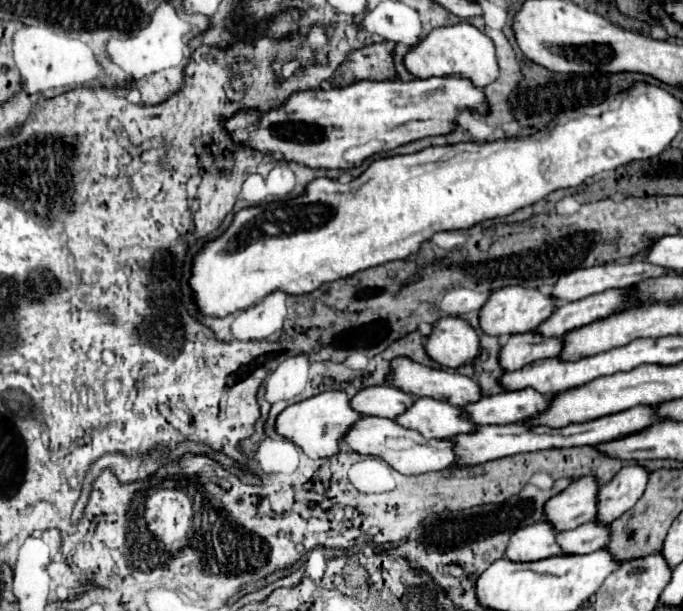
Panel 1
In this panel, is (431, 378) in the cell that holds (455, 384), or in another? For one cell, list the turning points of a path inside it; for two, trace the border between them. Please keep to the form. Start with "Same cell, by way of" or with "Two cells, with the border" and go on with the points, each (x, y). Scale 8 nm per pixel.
Same cell, by way of (443, 380)

